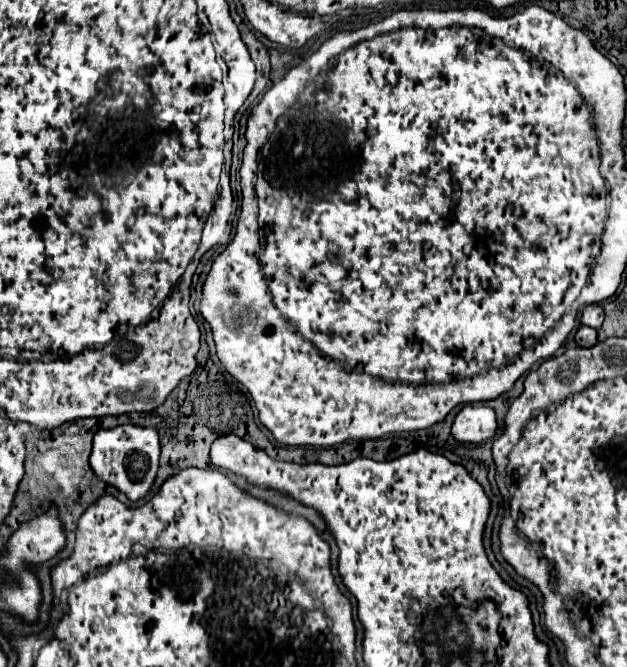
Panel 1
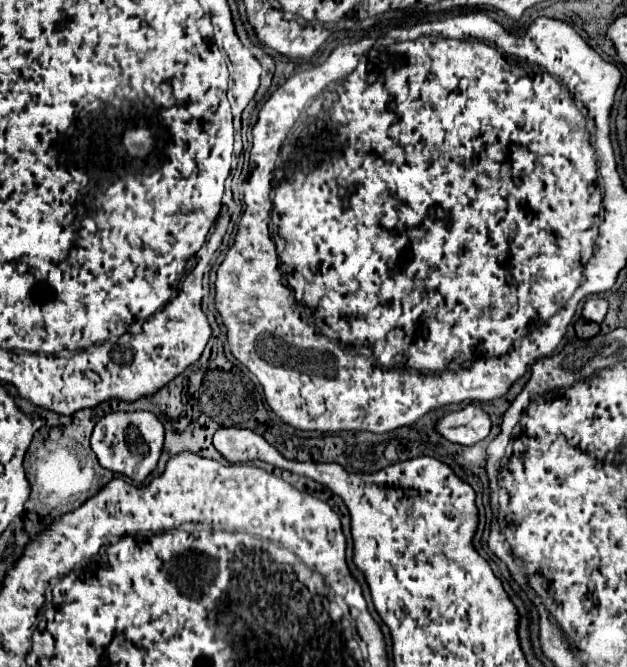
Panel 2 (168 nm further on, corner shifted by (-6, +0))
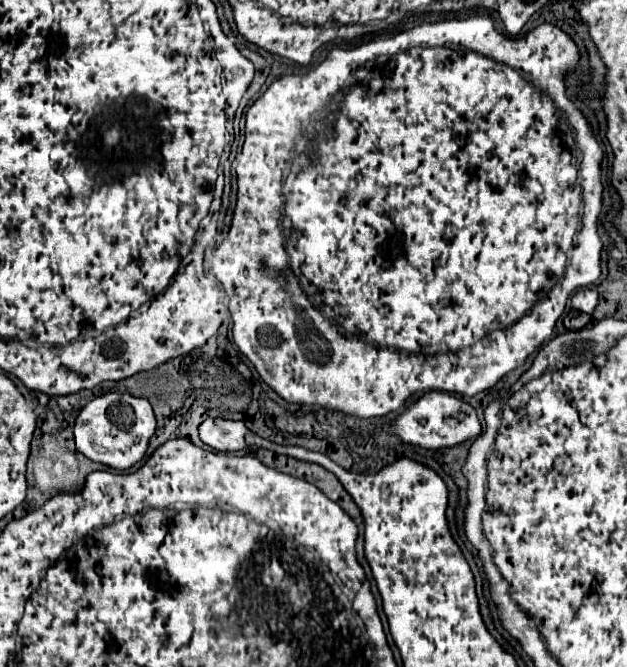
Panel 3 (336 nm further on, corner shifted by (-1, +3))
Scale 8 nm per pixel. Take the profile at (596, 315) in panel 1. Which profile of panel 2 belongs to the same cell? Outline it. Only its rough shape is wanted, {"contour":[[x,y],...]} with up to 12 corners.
{"contour":[[588,298],[582,316],[600,324],[608,312],[608,300]]}

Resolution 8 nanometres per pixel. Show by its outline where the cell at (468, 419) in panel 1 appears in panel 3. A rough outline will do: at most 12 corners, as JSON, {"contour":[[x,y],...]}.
{"contour":[[441,391],[425,393],[391,431],[425,449],[481,433],[477,411]]}

